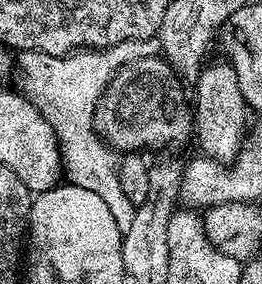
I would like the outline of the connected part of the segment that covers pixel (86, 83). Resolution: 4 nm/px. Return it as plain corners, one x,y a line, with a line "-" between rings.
151,38
125,40
116,46
108,46
101,50
79,50
71,53
71,56
58,56
58,62
52,62
56,66
56,72
50,72
50,68
48,72
38,72
38,76
46,80
34,82
38,84
38,88
29,88
24,93
52,126
62,153
62,171
65,179
76,186
84,186
84,190
92,190
92,194
97,194
108,205
108,211
112,213
112,218
116,218
116,226
121,232
131,228
136,205
128,202
124,189
120,187
119,153
94,129
94,114
100,107
102,94
109,86
110,79
123,66
157,57
159,52
160,45
157,39

